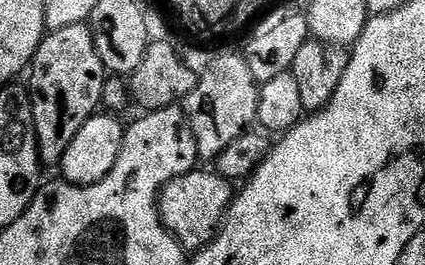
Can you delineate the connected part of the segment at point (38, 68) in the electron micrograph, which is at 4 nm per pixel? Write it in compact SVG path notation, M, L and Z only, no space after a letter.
M74 25L57 33L49 32L36 52L30 66L32 73L32 89L30 88L30 113L34 118L34 128L42 150L42 157L52 167L59 166L64 158L66 147L74 143L74 135L82 131L82 127L101 108L100 100L104 97L104 61L94 48L93 38L84 25Z

